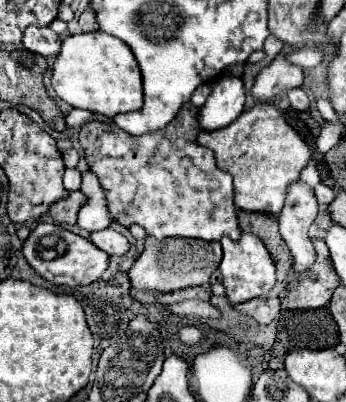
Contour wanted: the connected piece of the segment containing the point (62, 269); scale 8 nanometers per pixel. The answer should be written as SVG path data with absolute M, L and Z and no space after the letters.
M46 222L38 224L36 230L30 232L28 240L24 242L22 252L28 260L28 264L42 278L46 278L50 284L68 286L68 288L94 284L96 280L100 280L100 276L106 272L106 268L110 264L110 256L106 252L100 252L100 248L96 248L90 240L86 240L70 230L64 230L62 226L46 224Z

